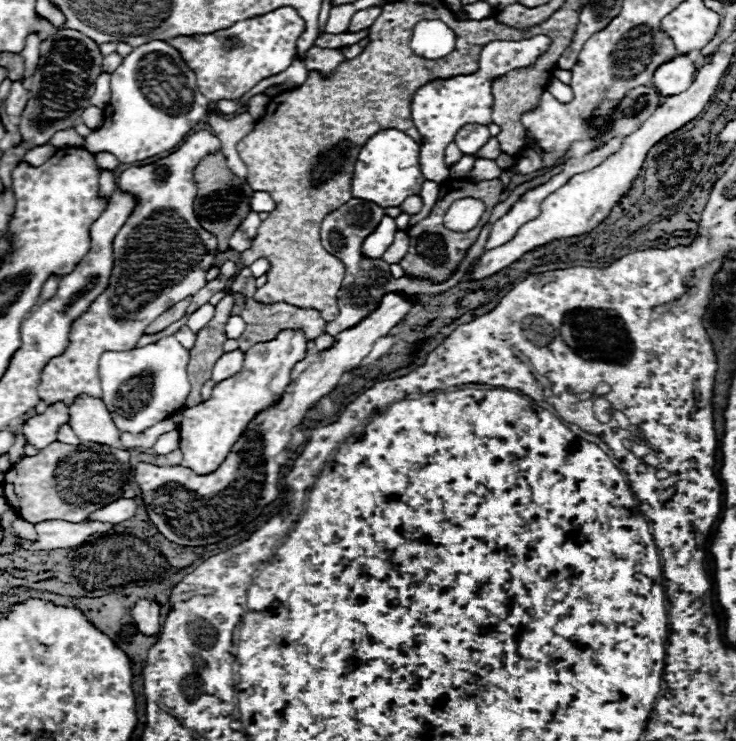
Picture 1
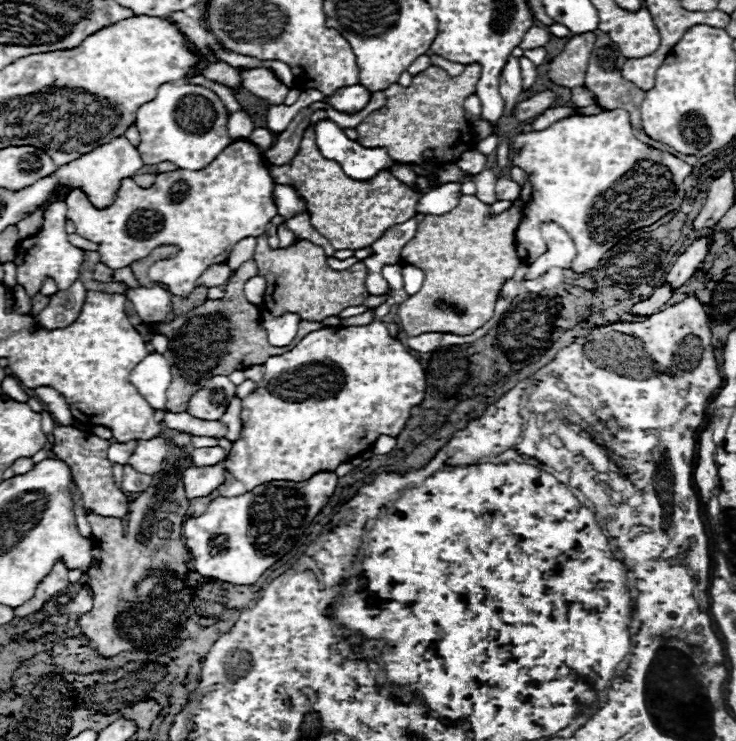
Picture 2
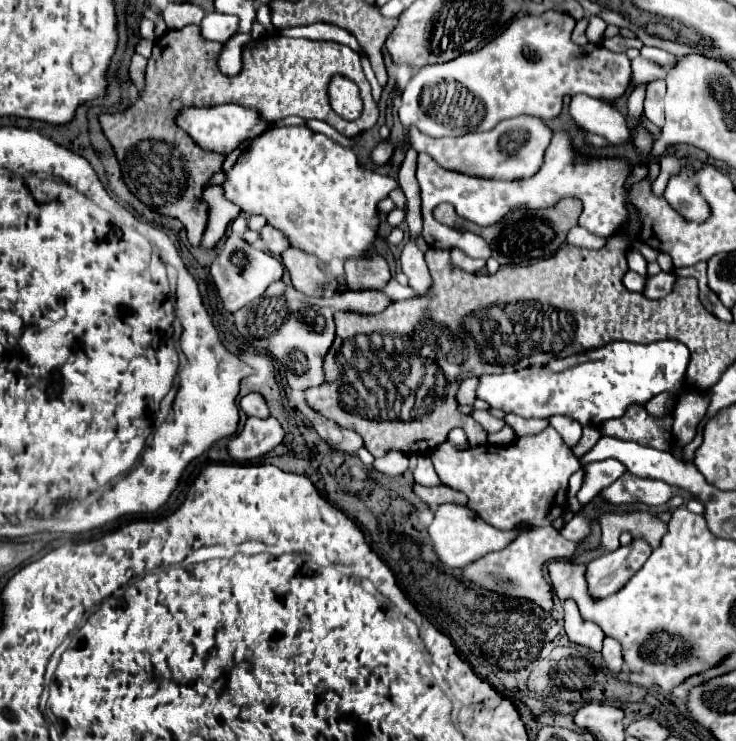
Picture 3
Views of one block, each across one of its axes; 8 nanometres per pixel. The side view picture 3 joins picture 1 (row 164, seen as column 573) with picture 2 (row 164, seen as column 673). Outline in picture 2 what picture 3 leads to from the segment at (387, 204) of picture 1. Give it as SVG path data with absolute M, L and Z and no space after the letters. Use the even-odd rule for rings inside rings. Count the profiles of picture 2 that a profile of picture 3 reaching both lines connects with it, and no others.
M332 120L318 122L316 144L322 156L338 162L352 180L372 180L380 170L388 170L392 166L392 158L386 148L364 148L350 140Z

